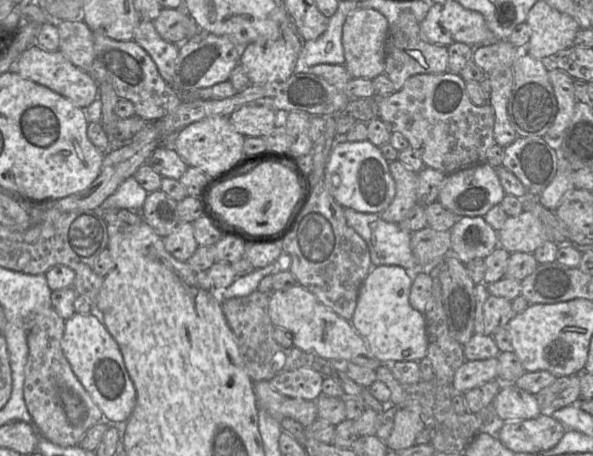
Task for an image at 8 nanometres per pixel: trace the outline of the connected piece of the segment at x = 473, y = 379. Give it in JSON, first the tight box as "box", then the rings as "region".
{"box":[452,358,498,393],"region":[[[498,358],[466,360],[456,371],[452,382],[454,392],[465,393],[492,380],[498,380]]]}

